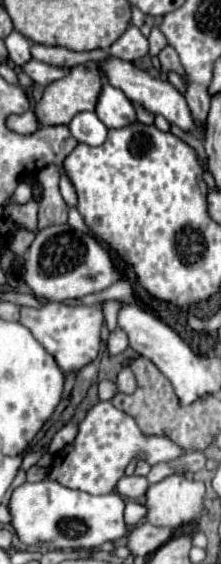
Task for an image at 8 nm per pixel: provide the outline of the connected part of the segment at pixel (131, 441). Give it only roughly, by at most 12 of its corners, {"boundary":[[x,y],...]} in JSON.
{"boundary":[[97,402],[47,478],[109,494],[133,458],[151,466],[185,450],[143,436],[129,414]]}

